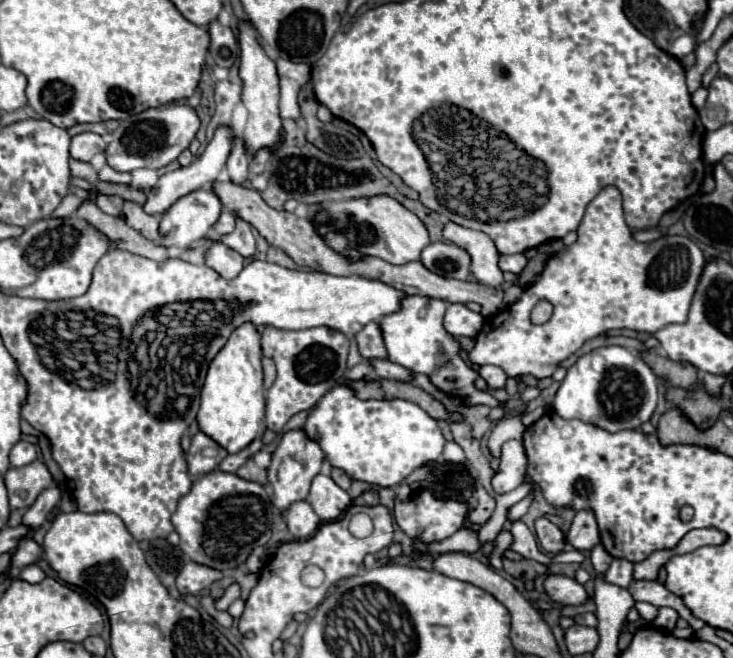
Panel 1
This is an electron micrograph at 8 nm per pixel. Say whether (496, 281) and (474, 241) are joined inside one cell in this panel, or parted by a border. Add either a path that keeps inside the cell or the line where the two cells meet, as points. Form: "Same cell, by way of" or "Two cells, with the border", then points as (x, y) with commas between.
Same cell, by way of (482, 262)

